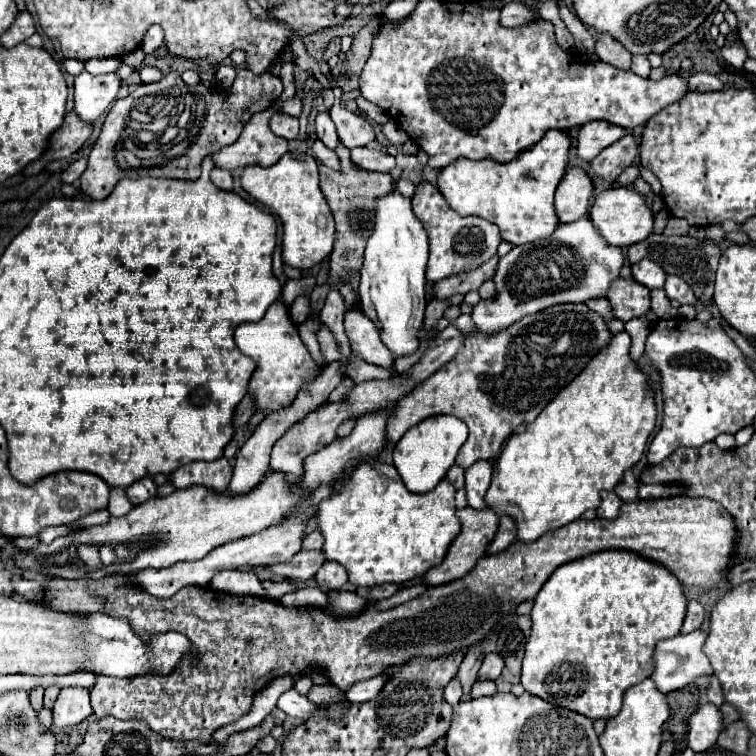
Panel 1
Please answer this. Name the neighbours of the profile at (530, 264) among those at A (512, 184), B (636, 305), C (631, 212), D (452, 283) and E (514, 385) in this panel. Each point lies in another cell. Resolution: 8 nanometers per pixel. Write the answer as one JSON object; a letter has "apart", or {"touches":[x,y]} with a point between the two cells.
{"A":{"touches":[526,243]},"B":{"touches":[609,285]},"C":{"touches":[601,234]},"D":{"touches":[496,268]},"E":{"touches":[529,314]}}

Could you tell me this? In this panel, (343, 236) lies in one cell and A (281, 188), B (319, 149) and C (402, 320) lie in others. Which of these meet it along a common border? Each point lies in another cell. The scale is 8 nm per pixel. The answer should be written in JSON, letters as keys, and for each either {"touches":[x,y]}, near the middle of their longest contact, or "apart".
{"A":{"touches":[329,208]},"B":{"touches":[332,168]},"C":{"touches":[372,229]}}

